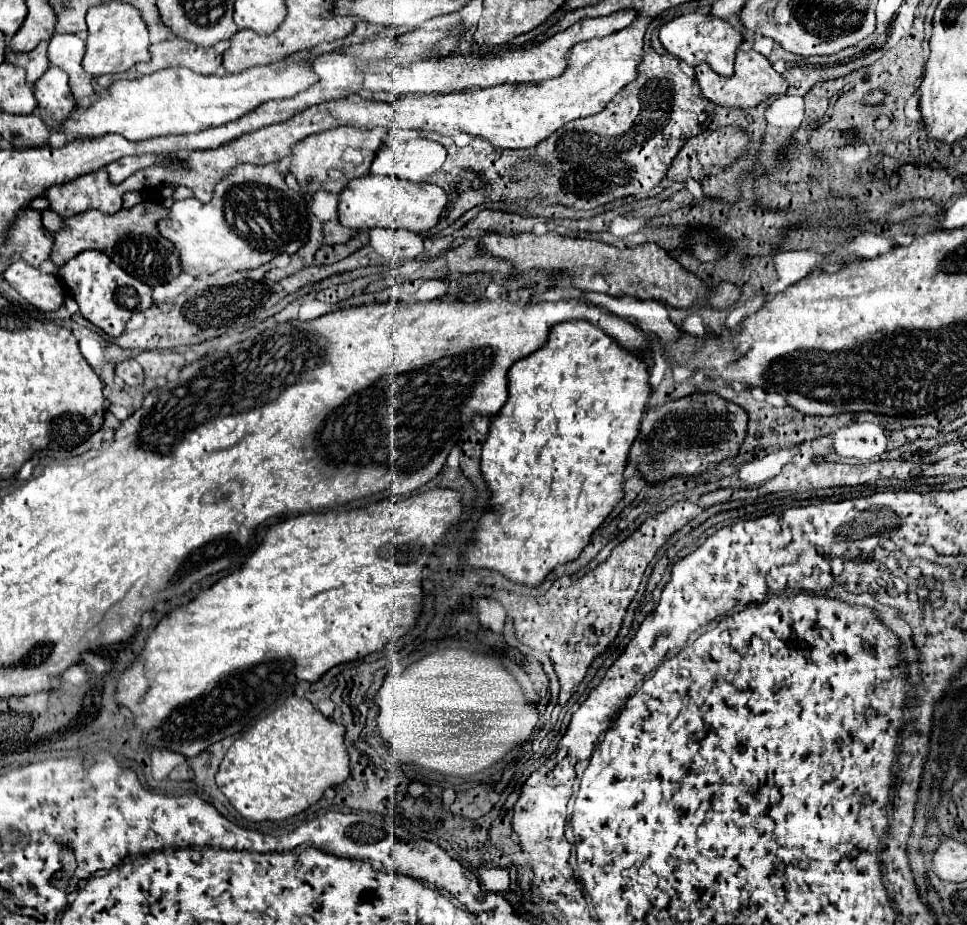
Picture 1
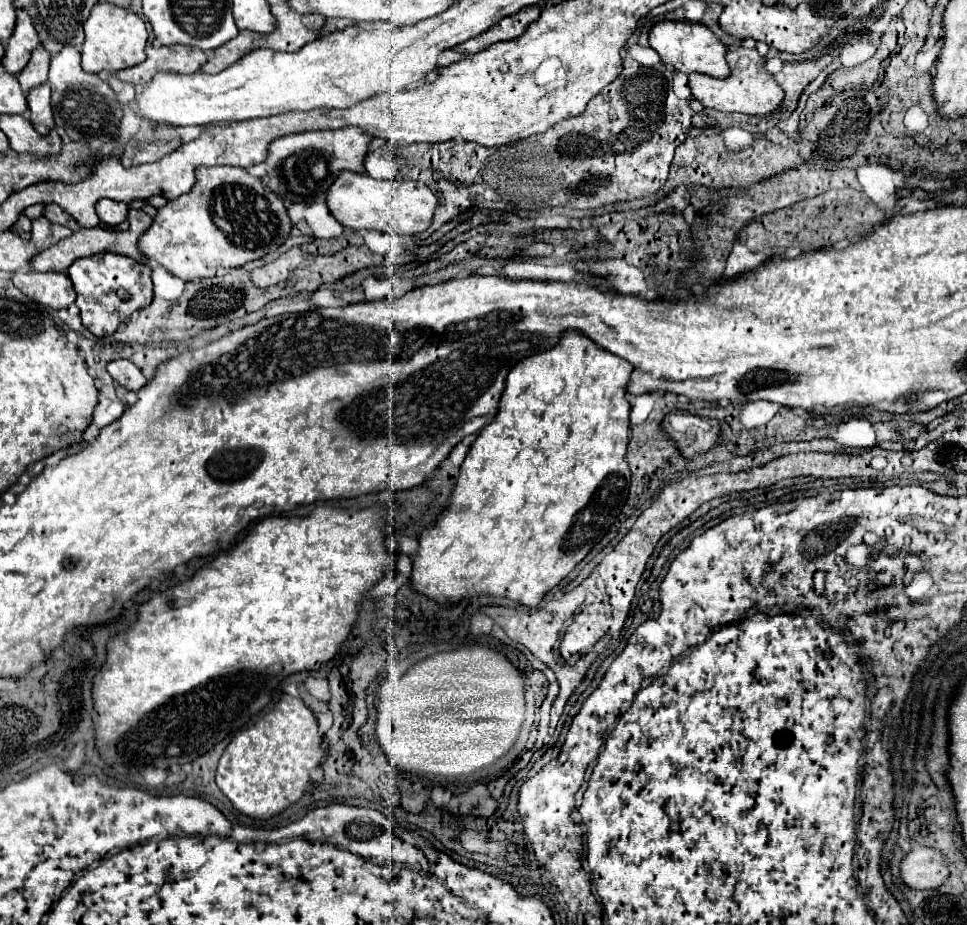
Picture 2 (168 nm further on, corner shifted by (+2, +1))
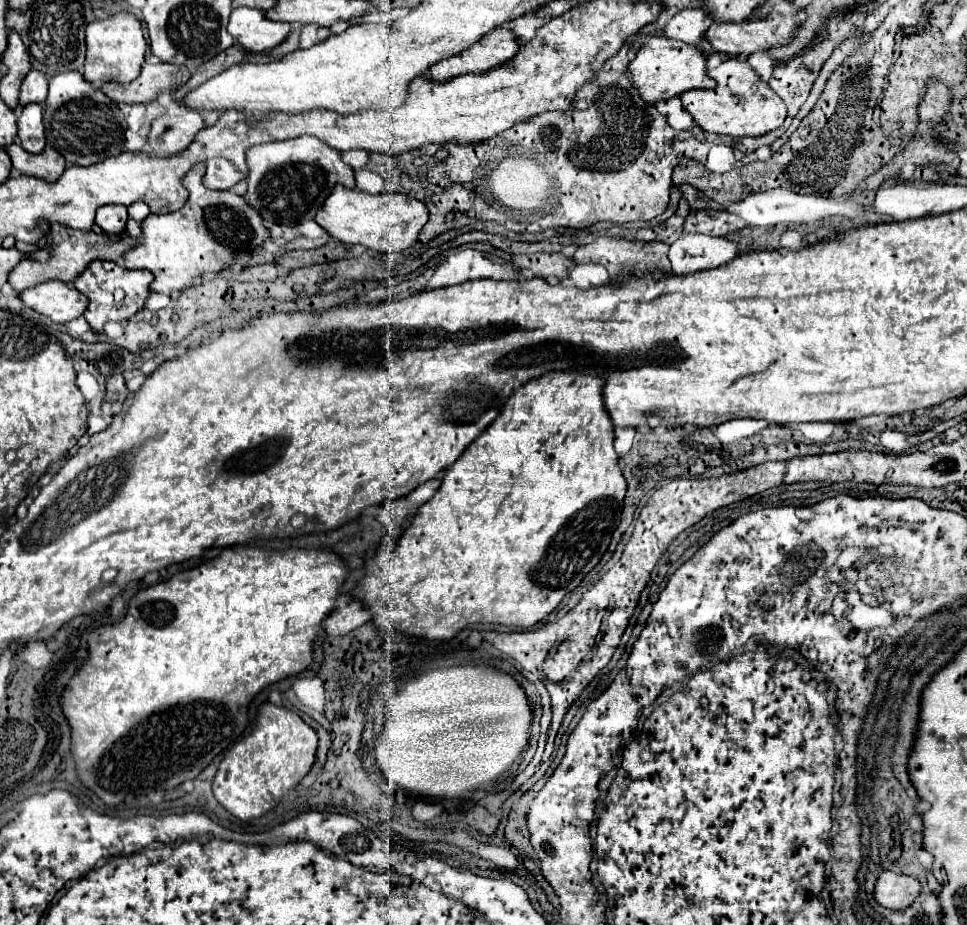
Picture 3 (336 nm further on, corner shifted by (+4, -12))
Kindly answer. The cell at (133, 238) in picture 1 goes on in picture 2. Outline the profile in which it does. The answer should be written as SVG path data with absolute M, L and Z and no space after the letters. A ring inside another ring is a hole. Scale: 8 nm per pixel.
M48 204L44 216L46 216L50 222L58 222L58 224L70 228L72 234L70 234L68 238L62 238L58 244L50 246L48 250L36 254L36 258L32 258L32 262L30 262L30 270L34 270L34 272L50 272L50 270L52 270L52 272L66 272L68 266L70 266L74 260L78 260L78 258L82 258L82 256L100 254L100 252L114 252L114 254L122 254L122 256L134 258L136 262L144 262L144 256L142 256L140 250L138 250L138 238L148 230L148 226L152 224L152 218L150 218L148 214L144 214L142 210L130 210L130 212L128 212L128 222L130 222L130 226L128 226L128 230L124 230L124 232L114 232L114 230L110 230L110 228L106 228L106 226L82 228L76 220L70 218L70 214L66 214L66 212L64 212L60 206L56 206L56 204Z

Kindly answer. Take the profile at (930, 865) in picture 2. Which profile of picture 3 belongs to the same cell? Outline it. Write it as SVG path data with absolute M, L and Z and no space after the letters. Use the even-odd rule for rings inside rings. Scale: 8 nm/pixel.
M882 871L882 875L876 881L876 891L874 897L880 905L888 909L906 909L914 903L914 899L922 893L922 883L904 873L892 873L892 871Z

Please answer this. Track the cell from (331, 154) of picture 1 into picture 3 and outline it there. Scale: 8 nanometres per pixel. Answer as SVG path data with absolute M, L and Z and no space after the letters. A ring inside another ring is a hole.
M302 135L290 141L266 143L252 147L246 157L248 161L248 203L260 211L266 225L288 223L294 225L304 217L314 219L316 211L322 207L330 189L334 185L344 185L348 189L356 187L354 171L342 161L338 149L328 147L318 137Z

